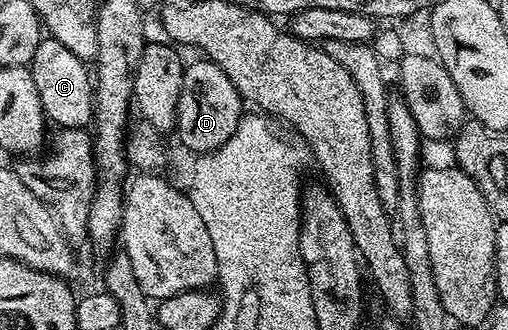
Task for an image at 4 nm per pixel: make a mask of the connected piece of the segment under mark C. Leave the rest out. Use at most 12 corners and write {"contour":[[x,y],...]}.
{"contour":[[52,37],[31,64],[41,110],[57,127],[93,122],[86,60]]}

